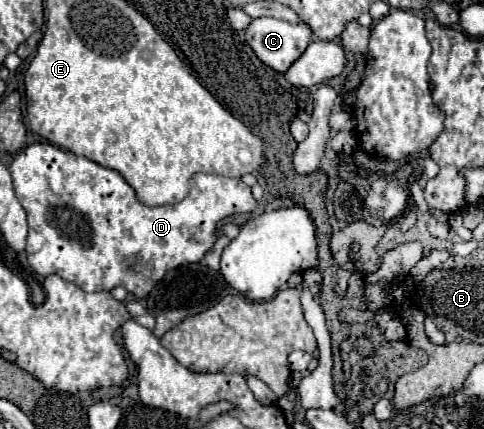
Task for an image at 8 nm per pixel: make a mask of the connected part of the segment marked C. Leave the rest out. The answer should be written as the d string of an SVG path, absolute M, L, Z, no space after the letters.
M259 17L245 29L245 41L253 53L275 71L283 73L299 59L299 55L311 43L311 27L305 23L287 23L283 19Z

